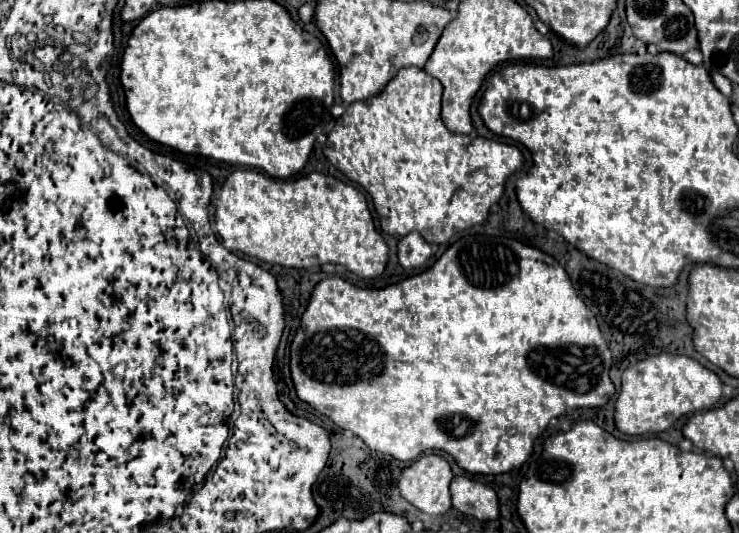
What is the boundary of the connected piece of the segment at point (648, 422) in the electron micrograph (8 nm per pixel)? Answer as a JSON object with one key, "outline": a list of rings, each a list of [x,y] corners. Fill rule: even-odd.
{"outline":[[[657,354],[623,372],[623,388],[615,402],[615,424],[631,436],[657,434],[671,428],[679,418],[713,408],[723,396],[721,378],[689,356]]]}

